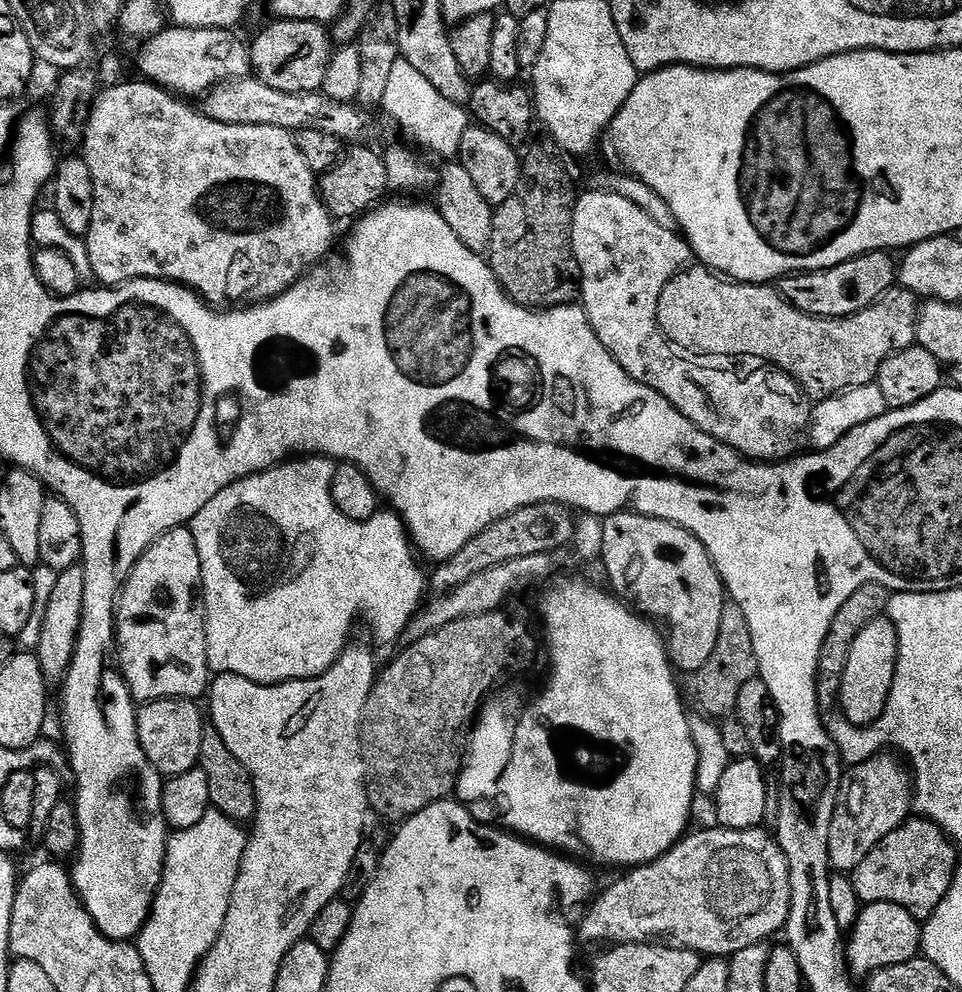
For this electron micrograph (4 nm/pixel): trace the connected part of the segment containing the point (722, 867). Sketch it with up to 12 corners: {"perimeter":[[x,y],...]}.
{"perimeter":[[711,826],[625,871],[584,944],[702,958],[783,933],[788,859],[763,827]]}

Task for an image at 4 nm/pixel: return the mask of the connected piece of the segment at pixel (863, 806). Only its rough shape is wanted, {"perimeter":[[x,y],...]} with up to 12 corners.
{"perimeter":[[872,756],[843,773],[828,862],[851,874],[909,819],[909,769]]}

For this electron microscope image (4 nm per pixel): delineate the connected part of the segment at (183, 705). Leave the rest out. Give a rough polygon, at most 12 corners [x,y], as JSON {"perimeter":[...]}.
{"perimeter":[[194,700],[136,713],[146,758],[171,778],[195,769],[206,716]]}

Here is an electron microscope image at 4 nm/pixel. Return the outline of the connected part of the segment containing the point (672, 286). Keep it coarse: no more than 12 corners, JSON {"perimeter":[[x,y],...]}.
{"perimeter":[[688,266],[658,298],[681,353],[753,356],[817,401],[916,344],[894,286],[827,320]]}

